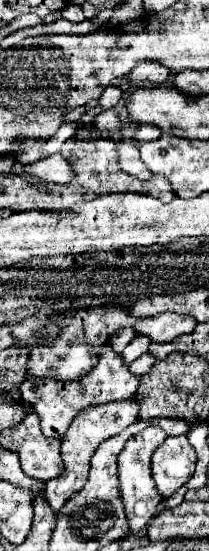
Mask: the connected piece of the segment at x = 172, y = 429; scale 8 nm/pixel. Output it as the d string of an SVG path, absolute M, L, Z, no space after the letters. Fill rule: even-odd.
M157 418L159 428L167 432L167 436L181 436L189 432L189 426L183 420L171 420L171 418Z

